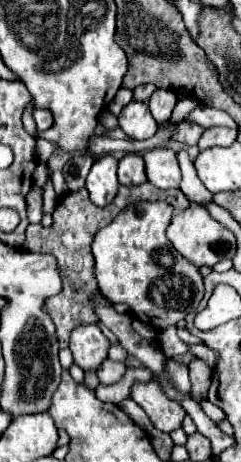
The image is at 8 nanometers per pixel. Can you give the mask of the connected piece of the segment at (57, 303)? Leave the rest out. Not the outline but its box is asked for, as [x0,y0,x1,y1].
[25,183,191,349]

